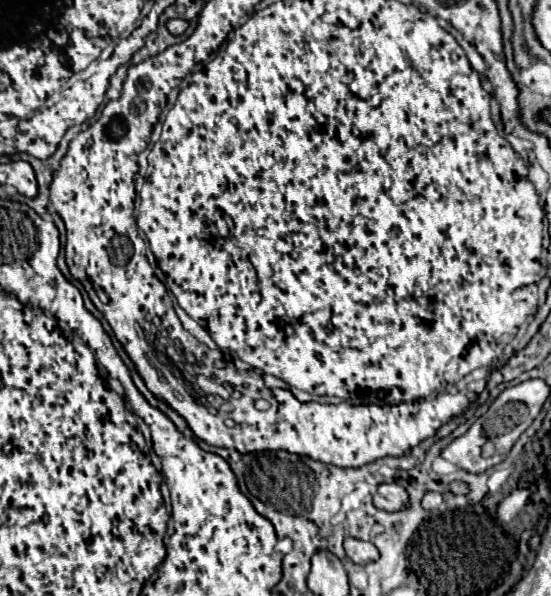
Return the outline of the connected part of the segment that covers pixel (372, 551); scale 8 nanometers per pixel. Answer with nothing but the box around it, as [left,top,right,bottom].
[344,538,380,566]

